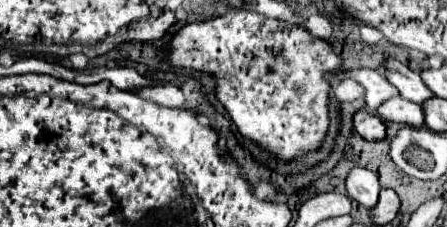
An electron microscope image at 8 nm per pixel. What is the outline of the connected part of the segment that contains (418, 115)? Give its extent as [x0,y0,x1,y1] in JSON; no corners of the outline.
[377,96,425,128]

